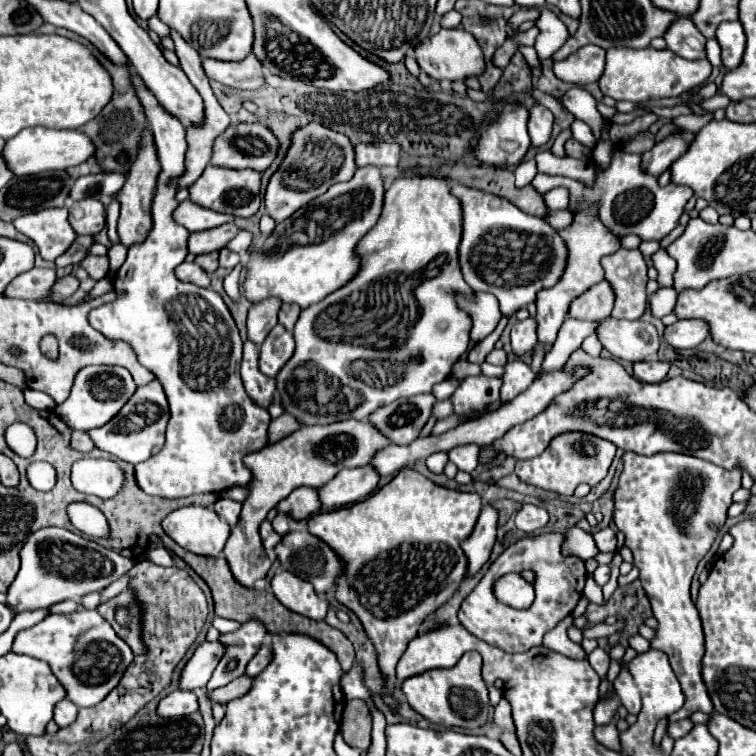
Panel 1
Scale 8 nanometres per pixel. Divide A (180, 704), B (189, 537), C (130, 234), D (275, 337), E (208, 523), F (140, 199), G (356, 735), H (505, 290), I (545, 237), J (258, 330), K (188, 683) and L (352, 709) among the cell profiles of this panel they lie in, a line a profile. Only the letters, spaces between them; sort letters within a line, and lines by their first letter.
A
B E
C F
D
G L
H I
J
K

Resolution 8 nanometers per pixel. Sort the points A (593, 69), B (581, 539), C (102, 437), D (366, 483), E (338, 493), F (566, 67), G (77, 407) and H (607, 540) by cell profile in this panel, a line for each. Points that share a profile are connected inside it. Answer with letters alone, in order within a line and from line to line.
A F
B
C
D E
G
H

